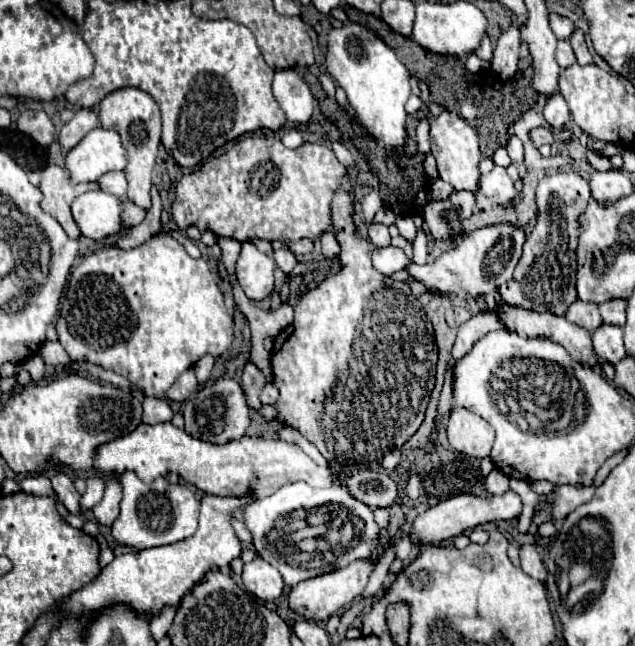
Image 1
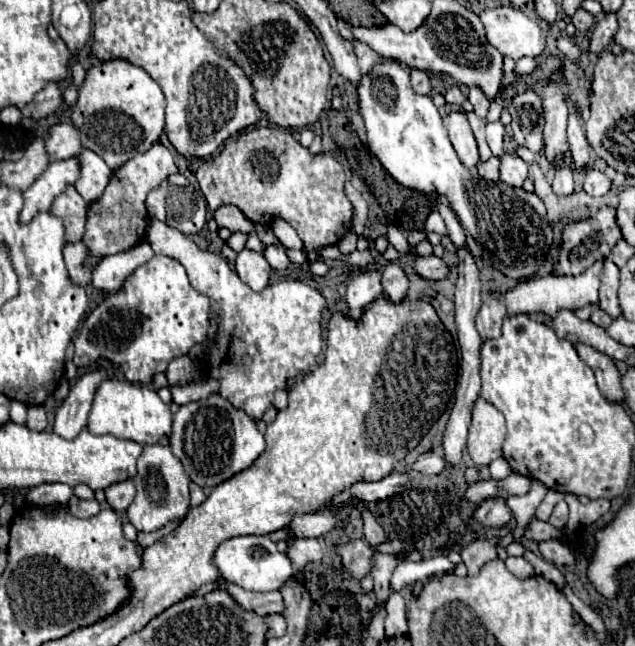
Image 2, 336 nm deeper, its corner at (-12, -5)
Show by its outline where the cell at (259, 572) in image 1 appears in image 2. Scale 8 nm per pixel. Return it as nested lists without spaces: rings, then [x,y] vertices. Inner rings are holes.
[[[236,536],[224,540],[216,554],[212,556],[214,566],[218,568],[220,576],[224,576],[228,582],[234,582],[242,586],[244,590],[252,592],[270,592],[280,590],[282,584],[294,576],[290,560],[276,550],[276,544],[268,536]],[[258,548],[258,552],[254,552]]]

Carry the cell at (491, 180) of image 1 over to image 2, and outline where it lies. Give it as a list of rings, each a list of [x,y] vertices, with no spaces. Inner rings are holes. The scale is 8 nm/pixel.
[[[504,154],[500,160],[502,160],[500,180],[510,186],[520,188],[522,182],[528,178],[528,164],[516,154]]]

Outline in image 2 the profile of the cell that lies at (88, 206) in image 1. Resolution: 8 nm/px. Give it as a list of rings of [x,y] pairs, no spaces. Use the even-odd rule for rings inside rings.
[[[82,148],[78,158],[80,158],[80,178],[76,180],[74,188],[90,204],[102,196],[106,184],[110,182],[112,170],[96,152],[88,148]]]

